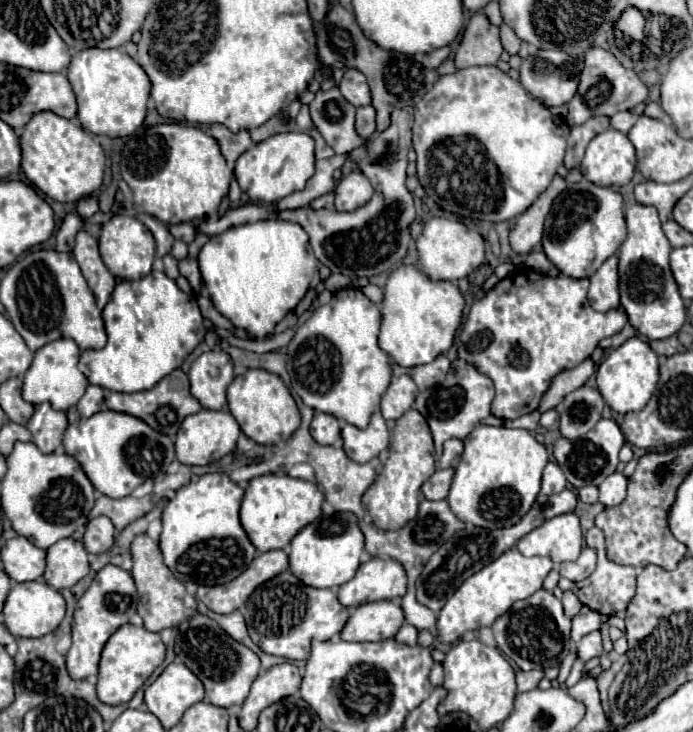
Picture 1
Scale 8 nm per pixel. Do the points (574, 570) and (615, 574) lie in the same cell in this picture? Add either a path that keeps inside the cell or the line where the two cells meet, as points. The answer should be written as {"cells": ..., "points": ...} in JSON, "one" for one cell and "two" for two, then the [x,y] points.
{"cells":"two","points":[[562,578],[578,583],[588,578],[588,576],[590,576],[590,574],[594,572],[597,564],[597,552],[595,548],[590,548],[587,545]]}

